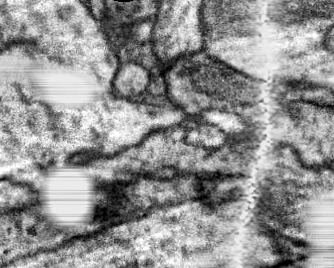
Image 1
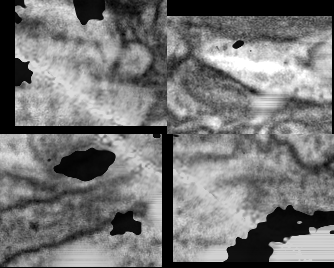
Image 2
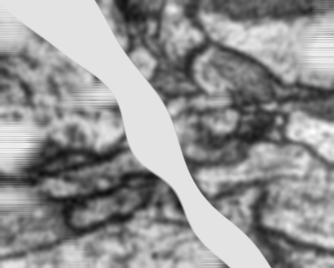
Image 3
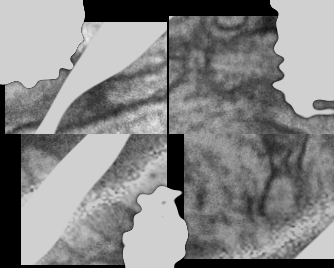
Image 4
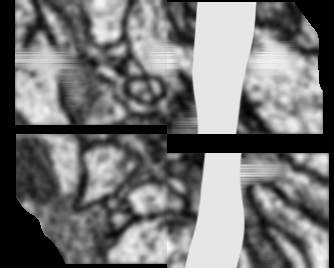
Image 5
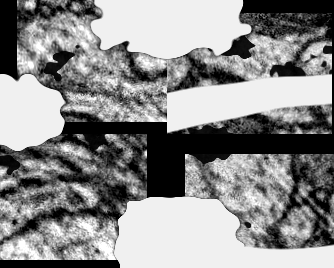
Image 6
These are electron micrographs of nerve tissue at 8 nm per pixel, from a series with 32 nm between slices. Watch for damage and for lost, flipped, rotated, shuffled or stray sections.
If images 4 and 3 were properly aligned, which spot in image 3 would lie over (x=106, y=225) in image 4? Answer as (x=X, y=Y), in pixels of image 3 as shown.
(x=240, y=78)

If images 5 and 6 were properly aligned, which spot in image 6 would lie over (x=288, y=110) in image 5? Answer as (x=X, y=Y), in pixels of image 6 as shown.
(x=99, y=241)

